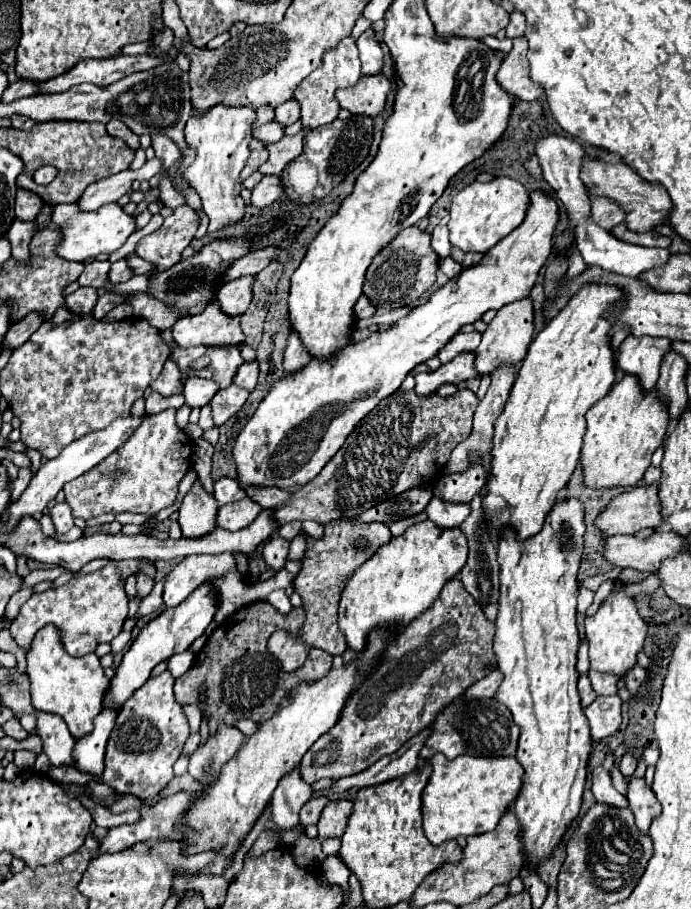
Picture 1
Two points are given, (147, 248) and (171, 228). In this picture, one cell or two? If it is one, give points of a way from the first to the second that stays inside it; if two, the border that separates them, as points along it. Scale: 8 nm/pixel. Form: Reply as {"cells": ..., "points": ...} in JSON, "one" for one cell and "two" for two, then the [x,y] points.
{"cells":"one","points":[[164,242]]}

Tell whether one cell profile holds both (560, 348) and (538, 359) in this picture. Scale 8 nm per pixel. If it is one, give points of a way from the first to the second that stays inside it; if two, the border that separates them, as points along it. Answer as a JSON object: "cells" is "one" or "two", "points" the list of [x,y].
{"cells":"one","points":[[549,354]]}

